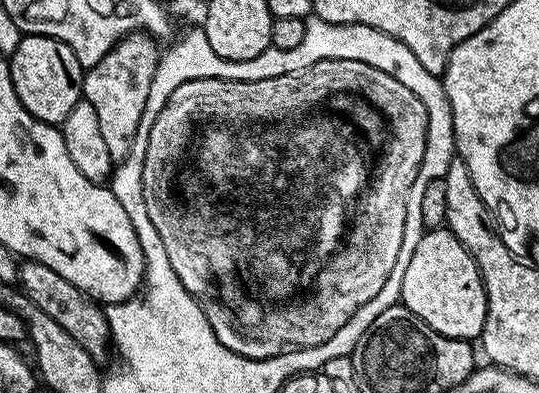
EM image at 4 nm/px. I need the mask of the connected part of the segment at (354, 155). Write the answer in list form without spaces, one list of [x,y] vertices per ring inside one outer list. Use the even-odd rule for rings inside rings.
[[[335,59],[335,60],[323,60],[323,61],[322,61],[322,62],[320,62],[320,63],[319,63],[319,64],[311,64],[311,65],[310,65],[310,66],[309,66],[309,74],[307,74],[307,76],[305,76],[305,78],[301,78],[301,80],[297,80],[297,72],[287,72],[287,76],[271,76],[271,80],[251,80],[251,81],[250,81],[250,82],[236,82],[236,81],[235,81],[235,80],[219,80],[219,79],[218,79],[218,78],[200,78],[200,79],[199,79],[199,80],[191,80],[191,81],[190,81],[190,82],[188,82],[188,83],[187,83],[187,84],[179,84],[179,88],[175,88],[175,92],[171,92],[171,96],[170,96],[170,97],[169,97],[169,99],[168,99],[168,100],[167,100],[167,104],[163,104],[163,112],[159,112],[159,116],[155,116],[155,124],[154,124],[154,125],[153,125],[153,127],[152,127],[152,128],[151,128],[151,136],[150,136],[150,137],[149,137],[149,139],[148,139],[148,140],[147,140],[147,156],[146,156],[146,157],[145,157],[145,163],[144,163],[144,164],[143,164],[143,200],[144,200],[144,201],[145,201],[145,203],[146,203],[146,204],[147,204],[147,216],[151,216],[151,224],[155,224],[155,232],[159,232],[159,240],[163,240],[163,248],[167,248],[167,256],[168,256],[168,257],[169,257],[169,258],[170,258],[170,260],[171,260],[171,268],[175,268],[175,276],[179,276],[179,280],[180,280],[180,281],[181,281],[181,283],[182,283],[182,284],[183,284],[183,288],[187,288],[187,292],[188,292],[188,293],[189,293],[189,294],[191,294],[191,295],[193,295],[193,297],[194,297],[194,298],[196,298],[196,299],[198,299],[198,300],[206,300],[206,299],[205,299],[205,298],[210,298],[210,300],[211,300],[211,301],[213,301],[213,302],[209,302],[209,303],[208,303],[208,302],[207,302],[207,301],[206,301],[206,302],[205,302],[205,303],[204,303],[204,306],[203,306],[203,309],[204,309],[204,311],[205,311],[205,315],[206,315],[206,316],[207,316],[207,317],[209,317],[209,323],[210,323],[210,324],[212,324],[212,326],[213,326],[213,331],[214,331],[214,332],[215,332],[215,336],[216,336],[216,337],[217,337],[217,339],[218,339],[218,340],[219,340],[219,344],[223,344],[223,345],[224,345],[224,346],[226,346],[226,347],[227,347],[227,348],[231,348],[231,352],[235,352],[235,353],[236,353],[236,354],[242,354],[242,355],[243,355],[243,357],[245,357],[245,358],[273,358],[273,357],[274,357],[274,356],[276,356],[276,355],[277,355],[277,354],[279,354],[279,353],[282,353],[282,352],[284,352],[284,351],[286,351],[286,350],[288,350],[288,349],[290,349],[290,348],[300,348],[300,347],[303,347],[303,346],[318,346],[318,345],[319,345],[319,344],[323,344],[323,340],[331,340],[331,336],[335,336],[335,332],[339,332],[339,328],[343,328],[343,324],[347,324],[347,320],[351,320],[351,316],[352,316],[352,315],[353,315],[353,314],[354,314],[354,313],[355,313],[355,312],[359,312],[359,308],[363,308],[363,304],[367,304],[367,300],[371,300],[371,299],[372,299],[372,298],[374,298],[374,297],[375,297],[375,295],[376,295],[376,294],[378,294],[378,292],[379,292],[379,288],[383,288],[383,284],[384,284],[384,282],[386,282],[386,280],[387,280],[387,276],[391,276],[391,268],[395,268],[395,260],[396,260],[396,259],[397,259],[397,257],[399,257],[399,243],[401,243],[401,242],[402,242],[402,241],[403,241],[403,220],[405,220],[405,219],[406,219],[406,216],[407,216],[407,192],[409,192],[409,191],[410,191],[410,190],[411,190],[411,184],[413,184],[413,183],[414,183],[414,182],[415,182],[415,176],[416,176],[416,175],[417,175],[417,172],[418,172],[418,170],[419,170],[419,164],[420,164],[420,163],[421,163],[421,160],[422,160],[422,158],[423,158],[423,152],[424,152],[424,151],[425,151],[425,136],[426,136],[426,134],[427,134],[427,114],[426,114],[426,112],[425,112],[425,105],[423,105],[423,104],[422,104],[422,102],[421,102],[421,101],[420,101],[420,100],[419,100],[419,98],[418,98],[418,96],[417,96],[417,94],[416,94],[416,93],[415,93],[415,92],[411,92],[411,88],[403,88],[403,84],[399,84],[399,80],[395,80],[395,76],[387,76],[387,72],[379,72],[379,68],[371,68],[371,64],[363,64],[363,60],[353,60],[353,59]],[[289,84],[291,84],[291,88],[293,88],[293,90],[291,90],[291,92],[287,92],[287,86],[289,86]],[[307,102],[329,102],[329,104],[335,104],[335,106],[339,106],[339,108],[341,108],[341,112],[347,112],[347,116],[349,116],[349,122],[347,122],[347,126],[349,126],[349,134],[347,134],[347,138],[345,138],[345,142],[339,142],[339,144],[337,144],[337,148],[339,148],[339,152],[337,152],[337,150],[335,150],[335,148],[333,148],[333,154],[331,154],[331,156],[329,156],[329,160],[327,160],[327,162],[329,162],[329,164],[331,164],[331,166],[335,166],[335,168],[333,168],[333,172],[331,172],[331,174],[333,174],[333,176],[323,176],[323,174],[325,174],[325,172],[323,172],[323,170],[317,170],[317,174],[315,174],[315,182],[313,182],[313,180],[311,180],[311,184],[307,184],[307,186],[303,186],[303,188],[299,188],[299,186],[297,186],[297,188],[295,188],[295,190],[293,190],[293,202],[291,202],[291,210],[289,210],[289,212],[287,212],[287,210],[285,210],[285,208],[281,208],[281,210],[277,210],[277,208],[263,208],[263,206],[261,206],[261,204],[253,204],[253,194],[251,194],[251,192],[249,192],[249,194],[247,194],[247,192],[245,192],[245,190],[247,190],[247,188],[241,188],[241,190],[239,190],[239,188],[231,188],[231,172],[235,172],[235,174],[239,174],[239,172],[241,172],[241,174],[243,174],[243,172],[249,172],[249,176],[251,176],[251,174],[253,174],[253,166],[251,166],[251,152],[243,152],[243,150],[245,150],[245,146],[243,146],[243,144],[245,144],[245,140],[243,140],[243,138],[245,138],[245,136],[247,136],[247,132],[249,132],[249,124],[245,124],[245,122],[263,122],[263,124],[265,124],[265,122],[267,122],[267,104],[307,104]],[[213,274],[214,274],[214,276],[215,276],[215,277],[217,277],[217,278],[226,278],[226,280],[227,280],[227,281],[229,281],[229,286],[230,286],[230,288],[231,288],[231,289],[233,289],[233,298],[234,298],[234,300],[235,300],[235,301],[237,301],[237,302],[233,302],[233,303],[231,303],[231,304],[230,304],[230,306],[224,306],[224,304],[223,304],[223,303],[221,303],[221,302],[217,302],[217,301],[219,301],[219,300],[220,300],[220,298],[221,298],[221,294],[220,294],[220,292],[219,292],[219,291],[217,291],[217,290],[213,290]]]

